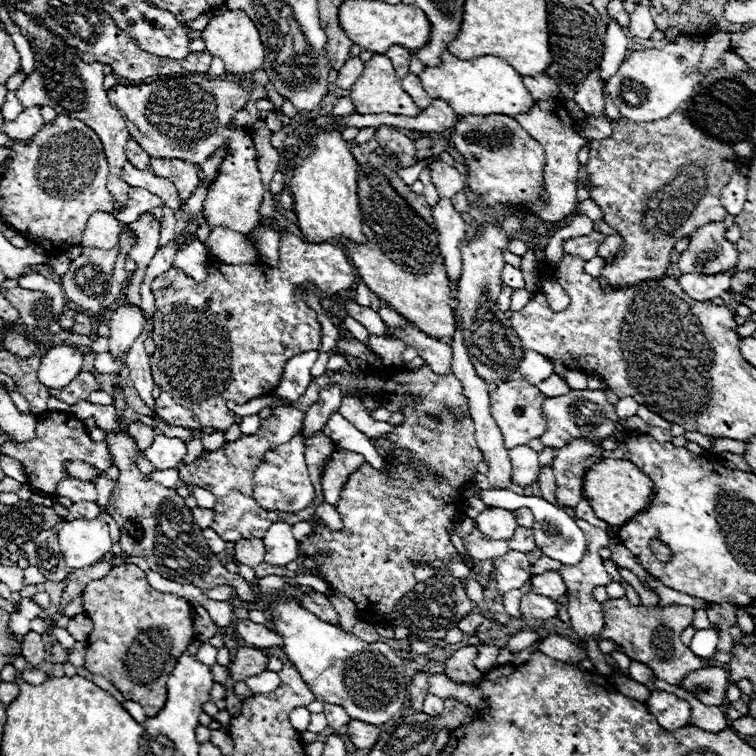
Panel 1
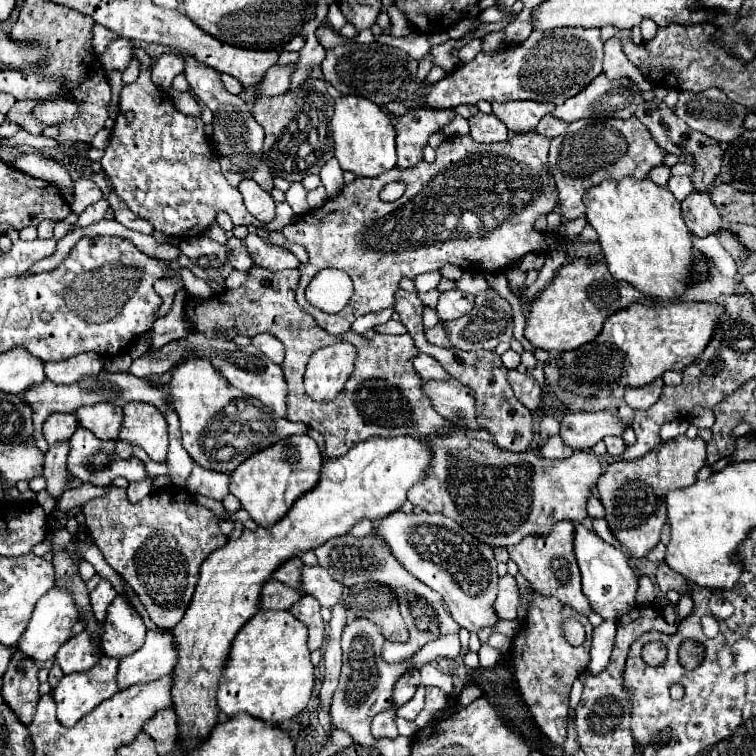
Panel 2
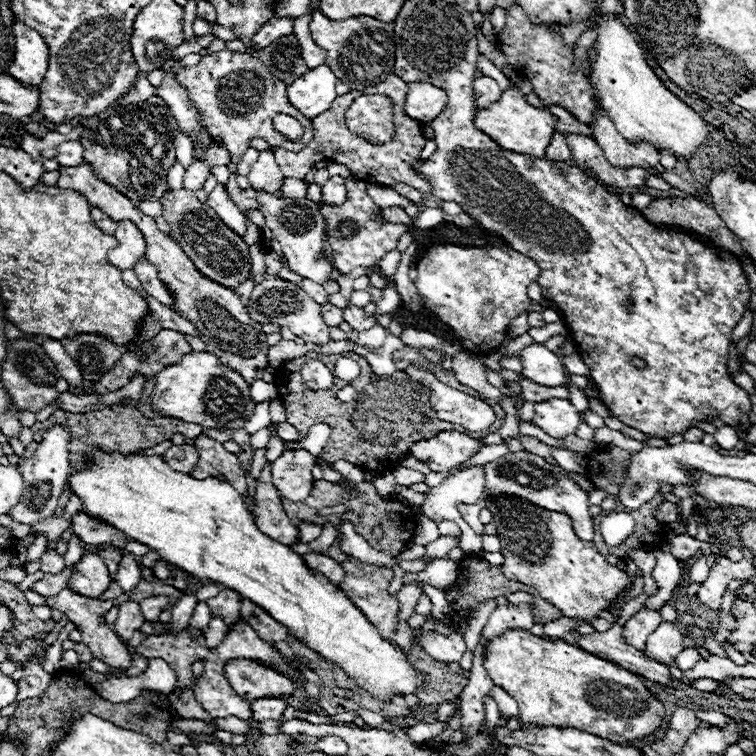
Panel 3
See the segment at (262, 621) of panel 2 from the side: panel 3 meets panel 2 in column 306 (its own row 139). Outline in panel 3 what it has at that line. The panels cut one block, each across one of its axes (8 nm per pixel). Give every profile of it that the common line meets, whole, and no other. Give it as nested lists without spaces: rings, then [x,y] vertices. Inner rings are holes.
[[[598,12],[594,26],[600,28],[600,36],[588,50],[590,70],[586,70],[586,76],[588,82],[598,90],[602,106],[606,106],[610,118],[614,118],[614,124],[618,130],[622,130],[622,136],[630,142],[642,138],[654,142],[658,148],[670,150],[676,158],[696,152],[696,148],[708,136],[708,124],[662,86],[652,68],[646,64],[642,48],[618,18],[602,16]]]

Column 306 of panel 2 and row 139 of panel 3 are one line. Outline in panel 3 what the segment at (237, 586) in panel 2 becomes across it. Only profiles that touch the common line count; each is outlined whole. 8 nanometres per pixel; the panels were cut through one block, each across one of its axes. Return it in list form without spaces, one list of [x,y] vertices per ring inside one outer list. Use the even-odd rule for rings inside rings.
[[[510,84],[508,92],[504,92],[498,102],[494,102],[486,110],[478,110],[478,114],[474,116],[474,126],[478,130],[482,130],[484,134],[488,134],[504,150],[510,150],[510,152],[516,152],[516,154],[528,154],[528,156],[534,156],[534,158],[544,158],[544,152],[546,152],[546,148],[552,140],[556,122],[554,122],[554,116],[550,112],[530,106],[524,100],[524,94],[518,92]]]

